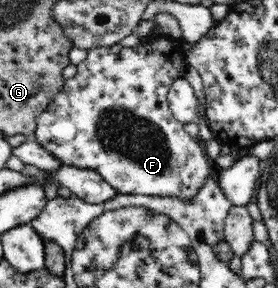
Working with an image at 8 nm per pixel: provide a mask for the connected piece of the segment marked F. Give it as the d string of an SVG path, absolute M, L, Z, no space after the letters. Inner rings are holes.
M163 35L160 36L160 39L155 40L155 42L143 42L135 47L129 47L127 44L119 42L110 47L90 48L85 60L77 65L76 76L63 83L61 91L54 97L47 111L41 113L36 118L36 130L32 139L59 162L62 162L63 165L87 168L98 172L106 183L110 184L117 193L122 193L123 195L159 196L161 198L177 196L187 202L187 200L191 200L191 198L197 196L197 191L203 186L205 179L214 171L215 166L212 160L206 156L199 139L191 138L185 132L185 128L183 128L184 124L178 122L173 116L172 111L168 108L170 87L177 78L183 76L186 66L180 41L166 38Z

